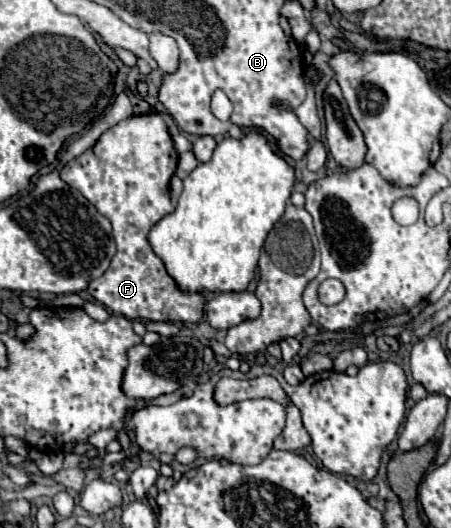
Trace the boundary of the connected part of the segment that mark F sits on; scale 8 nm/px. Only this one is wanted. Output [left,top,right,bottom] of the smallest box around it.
[60,113,204,323]

